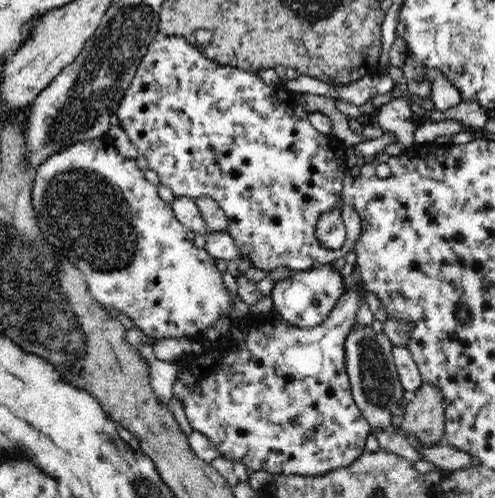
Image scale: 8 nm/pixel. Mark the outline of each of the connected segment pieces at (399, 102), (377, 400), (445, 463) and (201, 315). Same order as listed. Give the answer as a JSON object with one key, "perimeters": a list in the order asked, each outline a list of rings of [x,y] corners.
{"perimeters":[[[[392,99],[383,104],[377,112],[377,122],[384,131],[390,131],[395,134],[397,141],[391,145],[385,146],[381,150],[390,156],[398,156],[414,142],[414,130],[417,122],[415,114],[412,112],[411,105],[405,99]]],[[[354,325],[350,338],[346,337],[346,371],[350,374],[353,399],[372,430],[383,429],[392,422],[392,414],[400,410],[398,403],[406,392],[393,359],[393,344],[384,332],[375,332],[370,325]]],[[[448,444],[430,445],[429,448],[419,448],[423,459],[440,467],[445,472],[456,472],[458,469],[467,469],[476,466],[472,455],[458,450]]],[[[108,134],[102,135],[98,139],[90,139],[74,143],[66,150],[58,151],[52,157],[48,157],[35,172],[32,204],[36,219],[38,219],[38,227],[44,235],[44,239],[52,244],[52,253],[57,257],[64,257],[70,261],[73,266],[79,269],[88,290],[95,301],[100,306],[104,306],[108,310],[116,309],[133,322],[133,326],[146,333],[148,337],[161,338],[180,338],[181,336],[194,336],[198,332],[204,332],[206,328],[210,328],[214,322],[222,318],[225,314],[229,315],[232,306],[232,298],[230,292],[226,289],[223,282],[223,274],[218,271],[214,260],[207,254],[205,248],[198,248],[186,238],[187,228],[180,223],[175,217],[172,205],[166,203],[156,190],[156,185],[152,185],[145,177],[137,165],[135,159],[128,159],[120,155],[114,147],[112,138]]]]}

